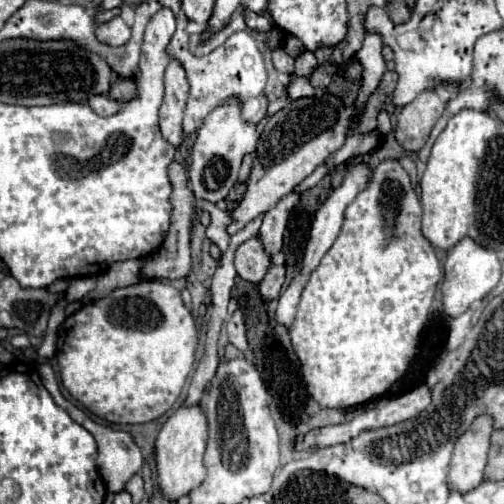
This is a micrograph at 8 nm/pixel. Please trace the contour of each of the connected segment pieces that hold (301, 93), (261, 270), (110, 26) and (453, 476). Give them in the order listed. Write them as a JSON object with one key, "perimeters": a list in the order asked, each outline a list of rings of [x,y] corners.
{"perimeters":[[[[291,75],[289,85],[287,85],[287,95],[291,99],[301,99],[301,97],[311,97],[315,91],[313,87],[307,83],[307,77],[299,77],[299,75]]],[[[255,233],[235,253],[235,271],[241,279],[259,285],[271,267],[271,255],[265,251],[261,235]]],[[[119,15],[113,17],[111,21],[99,25],[99,27],[95,29],[95,33],[97,33],[97,39],[99,39],[101,43],[107,43],[107,45],[111,45],[111,47],[125,45],[127,39],[131,37],[129,25],[127,25]]],[[[479,415],[469,425],[469,429],[457,439],[447,477],[453,489],[467,493],[483,481],[491,433],[493,433],[493,417]]]]}

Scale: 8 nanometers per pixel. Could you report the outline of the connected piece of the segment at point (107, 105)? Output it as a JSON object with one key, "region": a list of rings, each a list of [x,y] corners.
{"region":[[[93,95],[89,99],[89,105],[99,115],[113,115],[113,113],[117,113],[123,107],[123,101],[111,99],[109,95]]]}

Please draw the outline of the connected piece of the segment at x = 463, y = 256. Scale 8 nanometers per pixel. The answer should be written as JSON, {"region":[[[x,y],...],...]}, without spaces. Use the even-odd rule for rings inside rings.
{"region":[[[471,237],[461,239],[455,247],[449,251],[449,257],[445,261],[445,281],[443,281],[443,305],[445,313],[449,317],[459,317],[463,315],[475,301],[481,301],[495,285],[499,283],[501,277],[501,259],[497,257],[495,251],[485,249],[483,245],[475,243]]]}

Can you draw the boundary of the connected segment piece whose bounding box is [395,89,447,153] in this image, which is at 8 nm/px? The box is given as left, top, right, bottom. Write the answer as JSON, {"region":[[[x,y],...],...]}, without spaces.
{"region":[[[437,89],[423,91],[409,105],[405,105],[397,119],[395,139],[407,151],[417,153],[429,139],[429,133],[435,121],[443,115],[447,101],[439,95]]]}

